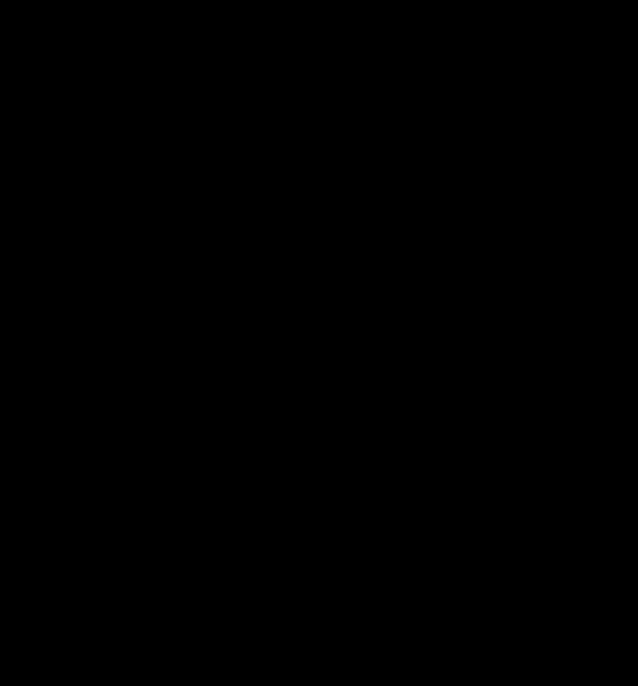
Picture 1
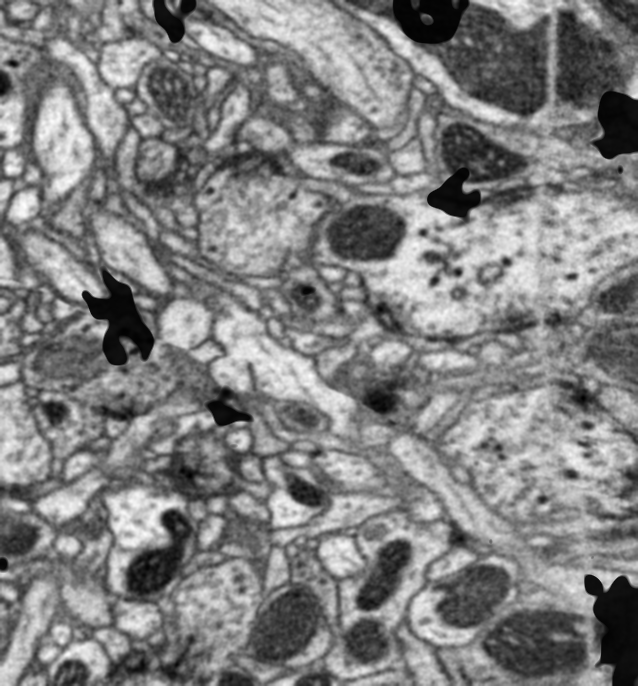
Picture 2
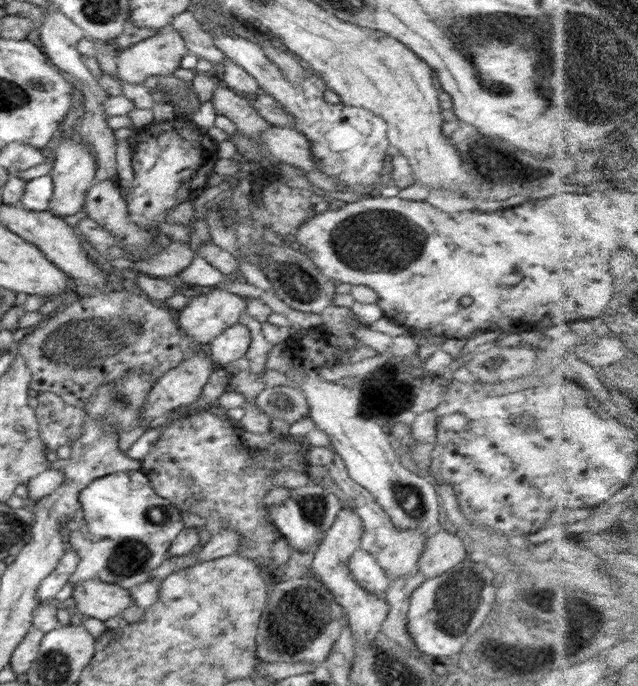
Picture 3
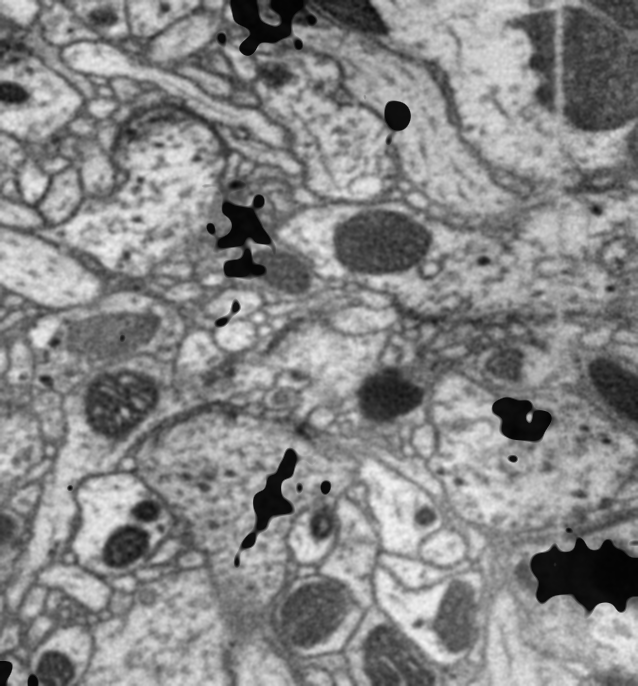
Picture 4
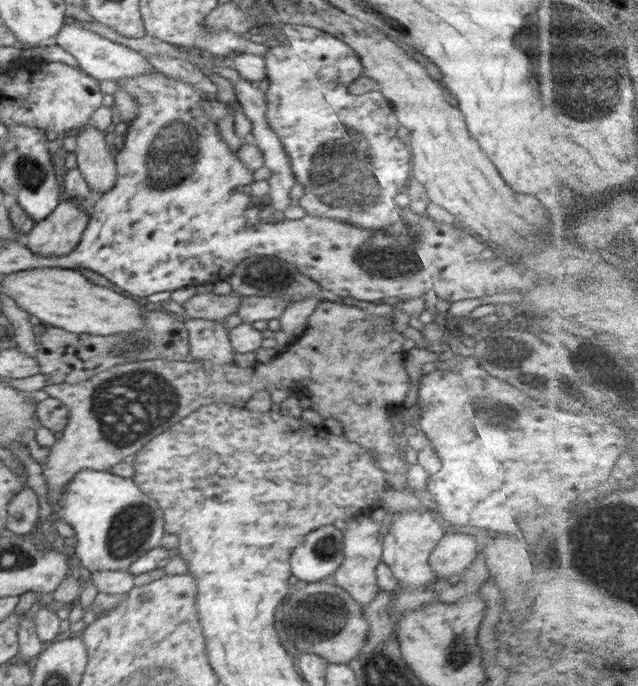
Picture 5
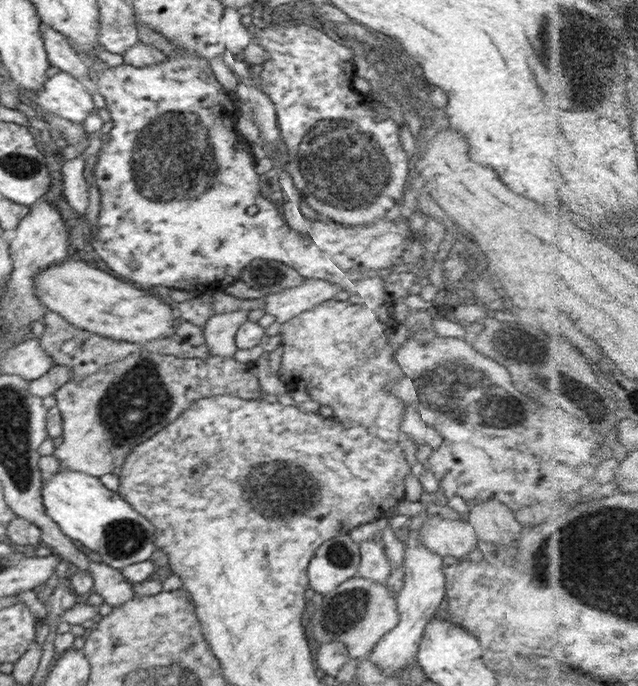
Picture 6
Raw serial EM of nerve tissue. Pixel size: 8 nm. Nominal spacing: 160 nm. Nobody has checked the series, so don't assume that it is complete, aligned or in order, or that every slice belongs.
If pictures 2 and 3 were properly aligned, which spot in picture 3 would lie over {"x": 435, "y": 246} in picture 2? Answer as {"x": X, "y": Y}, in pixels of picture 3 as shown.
{"x": 445, "y": 256}

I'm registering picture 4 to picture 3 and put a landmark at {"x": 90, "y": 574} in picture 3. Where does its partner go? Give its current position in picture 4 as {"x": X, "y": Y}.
{"x": 90, "y": 574}

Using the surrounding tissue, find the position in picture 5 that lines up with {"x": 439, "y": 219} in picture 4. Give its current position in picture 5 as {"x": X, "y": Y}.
{"x": 443, "y": 213}

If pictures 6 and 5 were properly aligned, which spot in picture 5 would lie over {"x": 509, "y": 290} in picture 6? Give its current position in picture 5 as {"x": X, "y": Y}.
{"x": 514, "y": 297}

